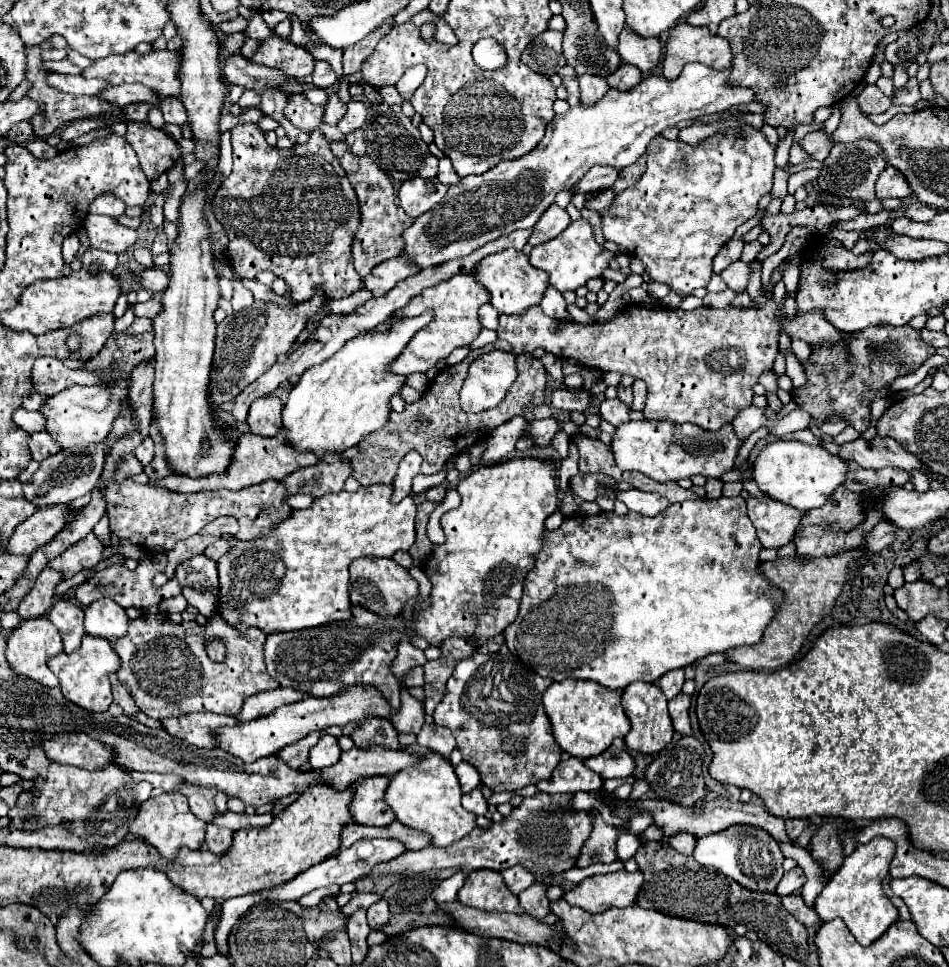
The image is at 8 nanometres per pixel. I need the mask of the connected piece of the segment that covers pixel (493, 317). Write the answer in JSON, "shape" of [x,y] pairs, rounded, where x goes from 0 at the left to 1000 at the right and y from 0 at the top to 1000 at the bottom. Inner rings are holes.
{"shape":[[[510,314],[506,319],[506,333],[508,333],[508,339],[514,339],[514,341],[523,341],[525,339],[525,323],[521,321],[521,316],[516,314]]]}

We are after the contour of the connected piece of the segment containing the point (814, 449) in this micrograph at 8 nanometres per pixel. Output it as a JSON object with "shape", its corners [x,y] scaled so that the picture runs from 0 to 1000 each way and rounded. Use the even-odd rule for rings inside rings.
{"shape":[[[820,455],[803,463],[801,472],[795,478],[795,496],[811,515],[826,519],[839,527],[851,529],[870,521],[875,511],[879,511],[879,507],[889,501],[891,486],[894,480],[885,472],[870,467],[866,461],[854,461],[839,455]]]}

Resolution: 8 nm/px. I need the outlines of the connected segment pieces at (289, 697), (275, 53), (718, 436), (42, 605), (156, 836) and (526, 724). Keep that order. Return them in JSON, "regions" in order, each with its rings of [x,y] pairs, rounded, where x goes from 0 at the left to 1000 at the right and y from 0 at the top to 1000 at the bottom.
{"regions":[[[[291,711],[291,714],[274,716],[274,718],[263,720],[257,726],[257,730],[255,730],[253,738],[249,738],[249,743],[251,745],[270,745],[278,738],[289,736],[297,728],[308,728],[308,726],[314,726],[314,724],[320,724],[320,722],[325,722],[320,716],[308,714],[308,711]]],[[[291,35],[278,39],[263,62],[297,72],[303,81],[320,81],[331,72],[331,60],[322,50],[297,41]]],[[[702,434],[658,436],[655,441],[649,441],[643,457],[647,478],[653,486],[677,488],[691,498],[712,498],[733,490],[759,494],[763,488],[771,486],[780,461],[782,457],[778,455],[771,438],[765,438],[754,447],[746,447],[731,438],[710,438]]],[[[46,587],[44,594],[40,596],[40,600],[36,602],[36,608],[21,623],[21,627],[17,631],[19,637],[23,641],[32,641],[32,639],[42,639],[42,637],[51,635],[51,631],[55,629],[55,623],[57,623],[57,606],[63,600],[65,598],[61,592],[57,592],[55,587]]],[[[179,819],[179,821],[169,821],[169,823],[160,823],[158,827],[148,831],[145,844],[141,846],[141,850],[137,852],[137,862],[148,865],[150,869],[154,869],[156,873],[160,873],[173,887],[183,889],[190,877],[200,877],[200,879],[209,879],[215,873],[215,862],[217,862],[217,850],[213,850],[211,846],[207,846],[196,829],[196,823],[188,821],[188,819]]],[[[502,674],[495,680],[489,680],[481,687],[478,697],[472,703],[472,716],[466,726],[459,730],[457,747],[462,751],[472,751],[483,767],[483,776],[487,778],[489,788],[497,790],[508,805],[508,811],[518,815],[521,819],[542,819],[556,811],[565,811],[569,807],[580,805],[582,796],[590,788],[590,771],[582,763],[580,745],[575,743],[571,730],[571,718],[582,707],[580,701],[567,699],[563,693],[552,689],[540,676],[518,676],[518,674]]]]}

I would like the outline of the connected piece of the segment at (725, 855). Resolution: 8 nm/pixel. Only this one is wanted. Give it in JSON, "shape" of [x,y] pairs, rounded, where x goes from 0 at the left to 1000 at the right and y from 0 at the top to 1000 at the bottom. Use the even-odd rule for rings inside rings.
{"shape":[[[769,854],[765,858],[759,858],[757,862],[733,867],[729,887],[740,896],[750,896],[759,900],[763,906],[769,906],[788,920],[816,922],[826,904],[824,900],[826,885],[820,877],[820,871],[811,862],[807,862],[807,858],[797,854]]]}

